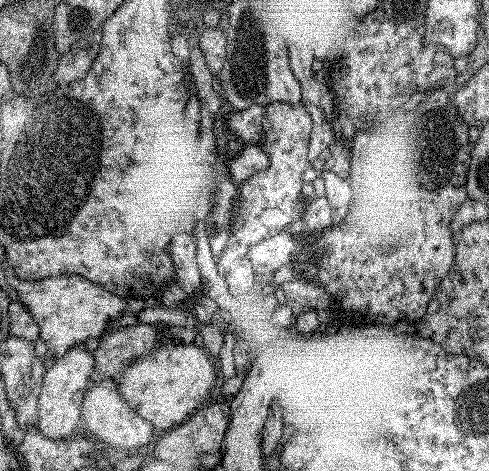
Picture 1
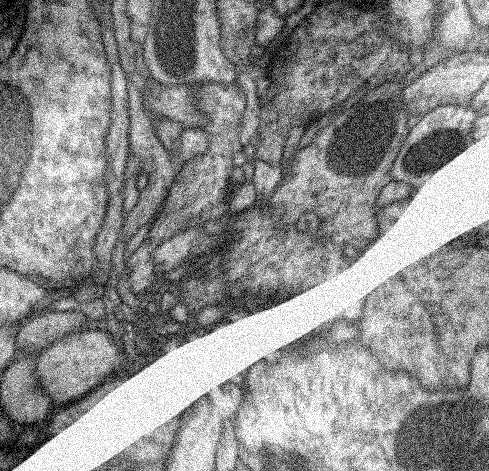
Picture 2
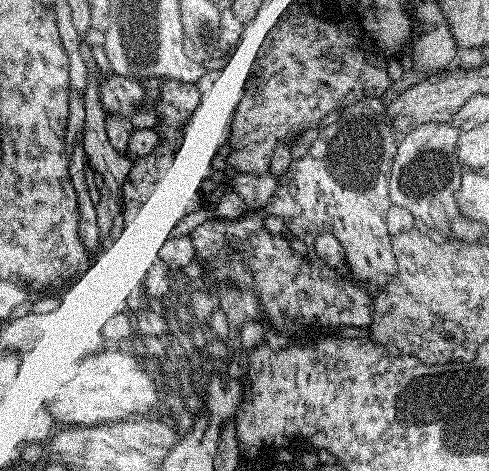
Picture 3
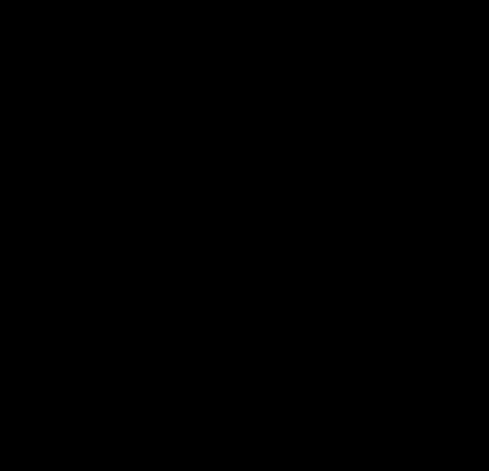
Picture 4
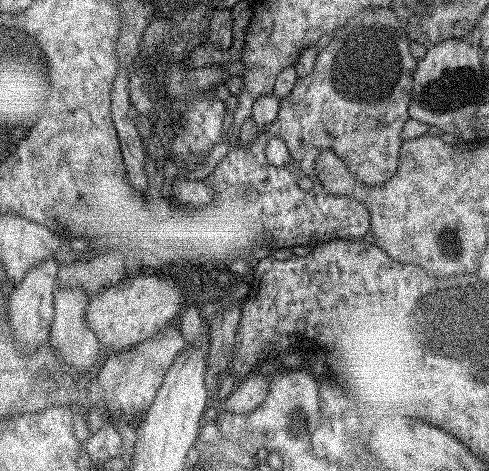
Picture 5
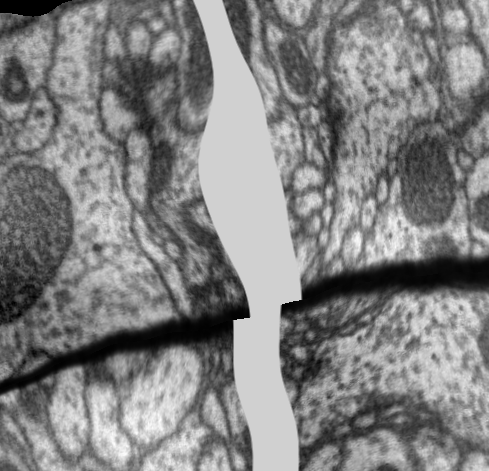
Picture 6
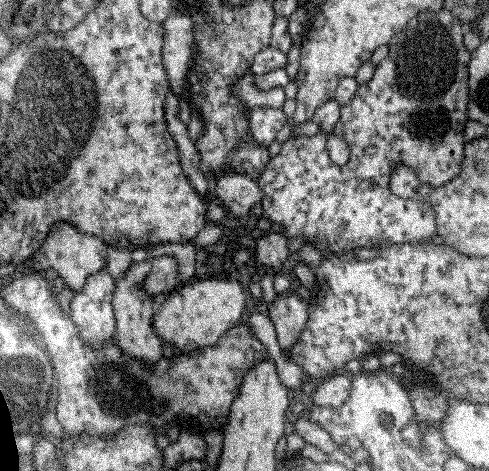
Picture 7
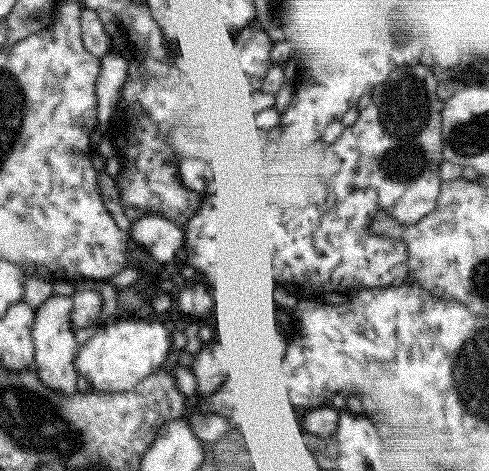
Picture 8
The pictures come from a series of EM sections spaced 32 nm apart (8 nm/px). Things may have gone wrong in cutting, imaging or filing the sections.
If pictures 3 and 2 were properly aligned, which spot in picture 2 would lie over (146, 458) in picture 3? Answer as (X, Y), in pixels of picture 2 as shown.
(158, 445)

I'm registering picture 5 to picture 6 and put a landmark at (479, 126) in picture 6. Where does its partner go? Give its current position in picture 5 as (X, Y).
(435, 20)

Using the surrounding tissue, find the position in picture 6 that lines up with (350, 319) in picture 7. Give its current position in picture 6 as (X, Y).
(344, 386)

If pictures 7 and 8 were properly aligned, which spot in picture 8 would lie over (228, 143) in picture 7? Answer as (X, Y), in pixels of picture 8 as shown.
(151, 186)

